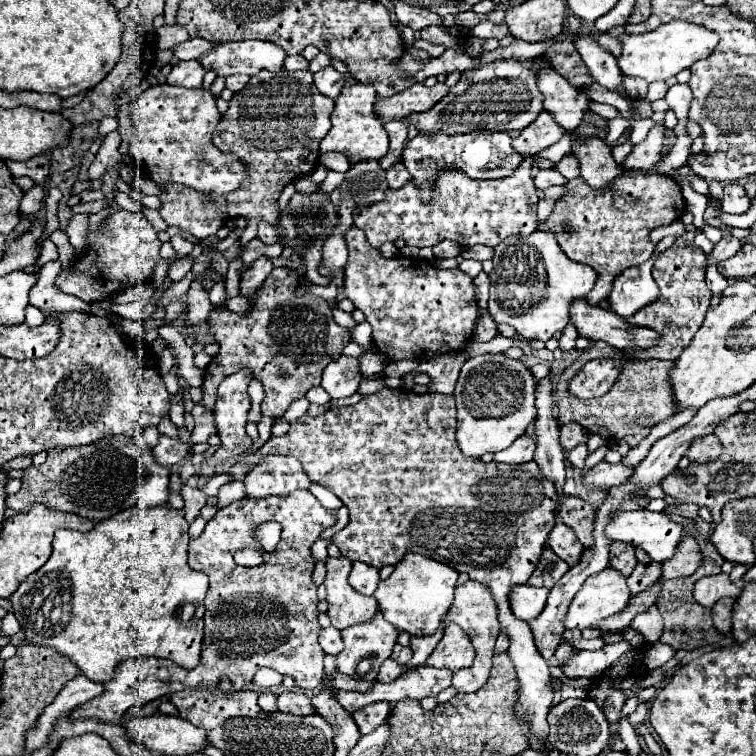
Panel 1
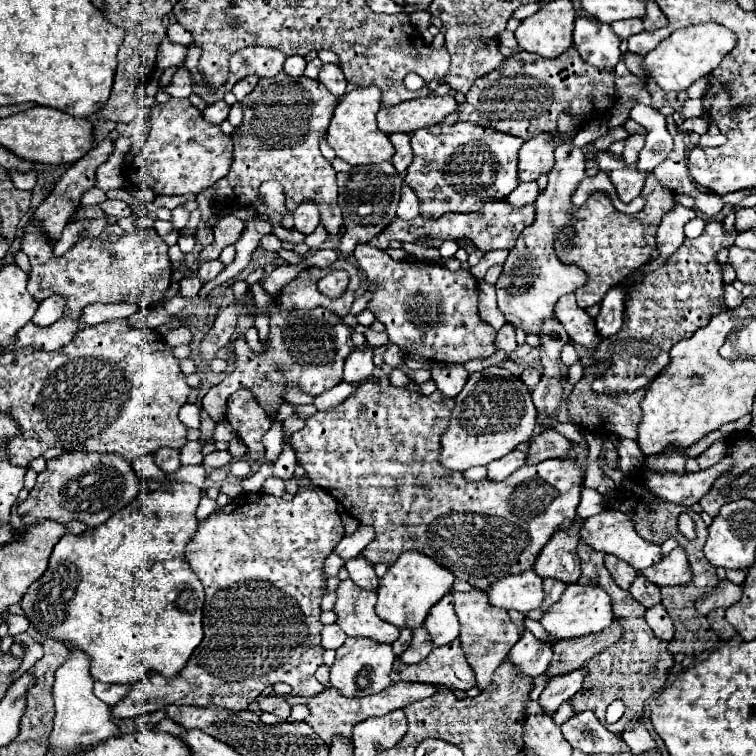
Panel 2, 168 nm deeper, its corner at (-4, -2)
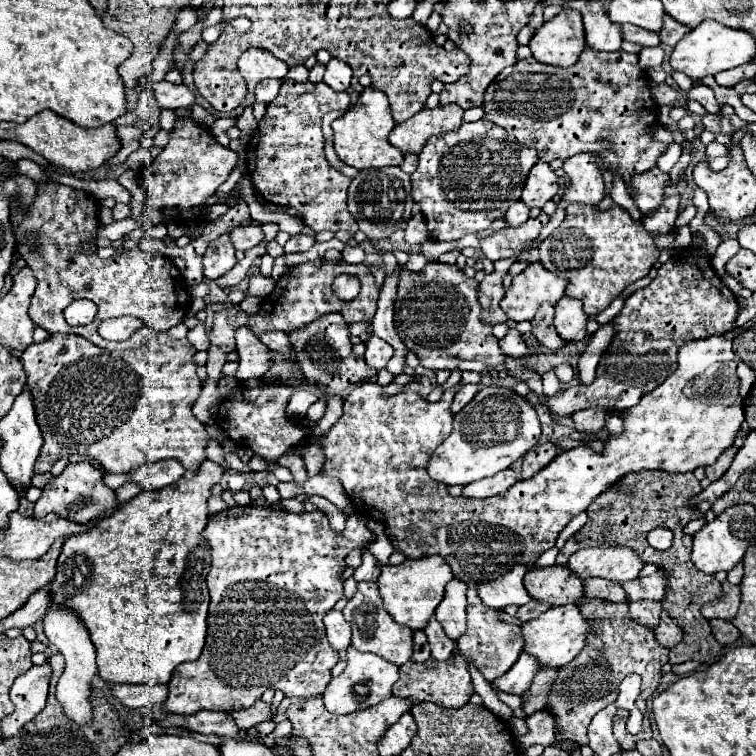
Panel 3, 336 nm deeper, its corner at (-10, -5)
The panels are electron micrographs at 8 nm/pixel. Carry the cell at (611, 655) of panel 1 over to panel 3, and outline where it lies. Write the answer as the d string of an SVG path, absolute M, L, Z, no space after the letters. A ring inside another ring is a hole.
M542 708L538 712L534 712L530 718L526 718L526 724L528 724L528 734L518 738L518 744L522 748L528 748L528 746L534 746L534 744L542 744L542 746L550 746L554 744L556 736L554 736L554 730L556 730L556 716L550 708Z

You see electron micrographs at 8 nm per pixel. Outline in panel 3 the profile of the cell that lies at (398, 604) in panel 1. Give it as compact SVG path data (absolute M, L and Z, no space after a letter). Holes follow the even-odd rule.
M434 554L430 558L404 560L398 566L386 564L378 578L378 588L380 588L380 596L384 600L384 608L396 624L406 626L410 630L422 630L426 626L426 622L434 616L436 606L444 598L444 586L452 578L454 578L454 574L452 574L450 566L442 560L442 556Z

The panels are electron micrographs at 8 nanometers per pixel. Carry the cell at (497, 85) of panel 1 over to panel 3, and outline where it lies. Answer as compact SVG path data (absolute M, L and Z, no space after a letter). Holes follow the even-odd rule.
M584 48L578 62L570 68L554 68L540 64L536 58L518 60L516 64L504 68L484 94L484 118L502 126L508 136L516 138L520 144L538 150L542 160L552 162L554 158L566 160L568 156L580 152L602 154L604 168L618 168L626 182L632 174L646 172L656 166L658 154L666 144L656 142L650 136L650 126L658 120L658 106L654 104L644 70L638 66L638 56L624 50L618 52L596 52Z

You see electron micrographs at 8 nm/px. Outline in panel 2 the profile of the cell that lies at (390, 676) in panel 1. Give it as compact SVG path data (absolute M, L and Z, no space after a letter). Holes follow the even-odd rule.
M456 641L434 649L426 661L416 665L406 665L396 659L392 669L392 681L406 681L406 683L430 683L436 687L448 689L462 689L468 691L476 687L474 673L464 657L464 651Z

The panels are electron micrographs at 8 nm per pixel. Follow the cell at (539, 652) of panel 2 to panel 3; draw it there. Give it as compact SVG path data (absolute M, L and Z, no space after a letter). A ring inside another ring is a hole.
M522 652L520 660L510 668L510 672L506 672L506 676L500 676L492 684L504 692L522 696L526 692L526 688L530 688L532 678L536 676L538 670L540 670L538 660L534 656L530 656L528 652Z

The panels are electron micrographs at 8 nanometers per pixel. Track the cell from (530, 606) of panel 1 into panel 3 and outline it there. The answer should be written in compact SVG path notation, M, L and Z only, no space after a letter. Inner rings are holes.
M518 564L506 576L486 582L486 584L478 584L476 586L478 596L482 598L482 602L486 606L498 608L498 610L504 610L510 604L516 604L516 606L528 604L532 600L532 596L526 592L526 586L524 586L526 572L528 572L528 568Z

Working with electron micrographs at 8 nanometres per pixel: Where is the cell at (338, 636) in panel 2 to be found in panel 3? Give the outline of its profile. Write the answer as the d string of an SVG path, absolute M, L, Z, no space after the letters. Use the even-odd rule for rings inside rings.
M332 610L330 614L324 616L324 626L326 626L326 636L328 642L334 650L346 650L350 646L350 626L346 624L342 612Z

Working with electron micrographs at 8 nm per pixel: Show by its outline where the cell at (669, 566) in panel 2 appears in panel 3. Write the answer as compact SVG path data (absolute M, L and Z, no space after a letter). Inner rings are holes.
M658 570L656 574L652 576L646 576L646 578L634 578L626 584L622 584L626 588L626 594L628 594L628 602L634 602L634 600L642 600L642 598L648 598L648 600L662 600L664 594L666 594L666 586L668 586L668 572L664 570Z

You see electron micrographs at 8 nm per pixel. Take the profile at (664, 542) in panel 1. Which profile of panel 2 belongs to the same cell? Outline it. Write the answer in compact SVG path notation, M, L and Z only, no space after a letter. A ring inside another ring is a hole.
M606 509L598 515L592 515L588 517L584 523L582 523L582 529L580 529L580 541L590 545L592 549L600 551L600 553L606 553L606 555L614 555L618 557L620 561L632 565L636 571L640 569L646 569L646 567L652 567L654 563L658 563L662 557L660 557L660 545L654 545L654 543L648 543L644 541L628 515L620 513L620 511L612 511L612 509Z

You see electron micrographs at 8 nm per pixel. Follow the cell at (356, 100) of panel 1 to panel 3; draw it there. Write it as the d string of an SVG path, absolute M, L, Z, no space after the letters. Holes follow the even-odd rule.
M366 88L358 96L358 102L354 106L350 106L340 118L336 118L332 122L334 150L336 150L338 158L344 164L354 166L358 170L382 168L382 166L400 166L404 160L404 154L398 152L398 148L394 148L388 142L388 134L394 128L394 124L396 122L390 114L390 104L388 104L388 98L384 96L384 92L374 90L374 88Z

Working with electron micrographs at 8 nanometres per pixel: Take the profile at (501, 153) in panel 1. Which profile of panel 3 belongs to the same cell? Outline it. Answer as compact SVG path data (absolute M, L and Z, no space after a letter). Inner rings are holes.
M484 118L478 122L462 122L462 126L454 132L432 136L418 154L418 168L412 172L412 198L426 218L430 238L458 240L466 234L482 232L494 220L504 218L510 202L520 198L522 182L526 182L526 176L530 168L536 164L536 160L538 154L534 152L534 148L526 148L518 142L508 142L506 132L496 124L486 122Z

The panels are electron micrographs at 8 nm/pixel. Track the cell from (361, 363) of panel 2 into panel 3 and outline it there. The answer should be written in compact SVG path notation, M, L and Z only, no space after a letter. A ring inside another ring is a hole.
M372 334L366 340L366 354L364 354L364 358L366 358L366 364L370 368L382 370L392 356L394 356L394 348L390 344L386 344L384 340L380 340L378 336Z

